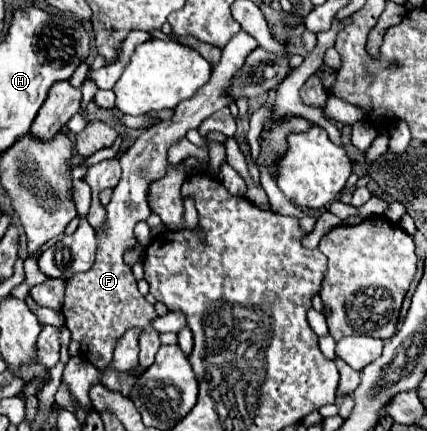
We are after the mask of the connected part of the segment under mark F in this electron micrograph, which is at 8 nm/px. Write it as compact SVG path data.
M243 28L227 42L223 48L219 64L211 68L211 78L197 94L189 100L183 100L177 108L171 120L163 120L161 124L151 126L149 130L143 130L135 144L125 150L125 154L119 158L123 176L121 182L115 186L111 202L107 204L107 218L105 224L95 228L97 230L97 254L95 262L87 272L73 274L67 278L67 290L65 290L65 304L63 304L63 314L65 314L65 326L71 332L71 338L81 344L81 356L89 360L97 370L103 372L100 381L107 390L119 392L129 398L139 374L130 374L129 371L119 372L112 366L113 350L119 338L129 330L129 328L139 328L141 335L139 339L139 363L135 369L145 372L157 354L157 348L161 346L157 330L151 326L151 322L157 318L157 312L153 304L149 304L141 292L137 290L137 280L131 272L131 266L125 264L123 256L127 250L135 246L135 234L133 228L137 222L147 220L151 214L151 208L147 204L147 192L149 186L163 178L167 172L167 148L185 138L187 130L199 128L199 124L209 118L213 112L229 106L233 98L229 96L229 86L237 70L245 64L249 52L257 48L257 40L247 34Z

